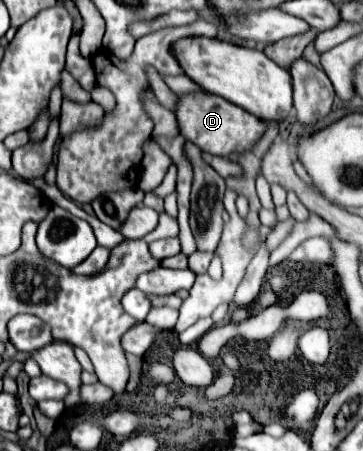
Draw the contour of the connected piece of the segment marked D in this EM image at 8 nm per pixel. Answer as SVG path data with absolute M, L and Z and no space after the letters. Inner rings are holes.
M204 93L204 97L180 97L176 117L180 121L180 131L188 141L198 145L206 153L222 155L222 157L228 157L230 153L250 151L268 129L266 121L262 121L262 119L254 117L252 113L244 111L242 107L236 107L234 103L230 103L218 95L210 95L210 93Z

